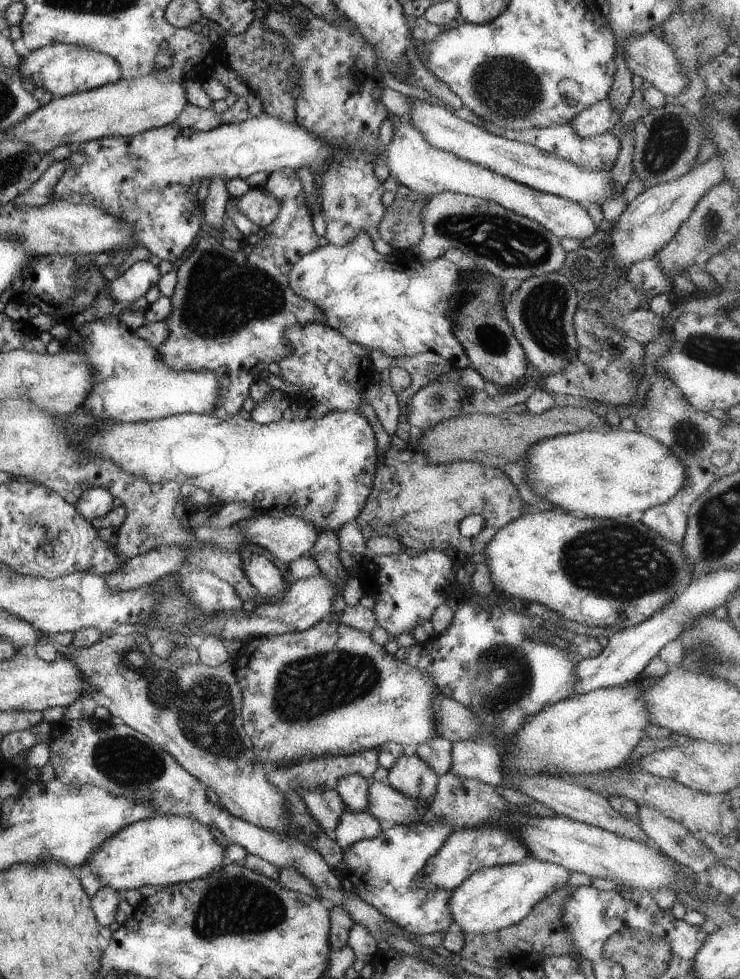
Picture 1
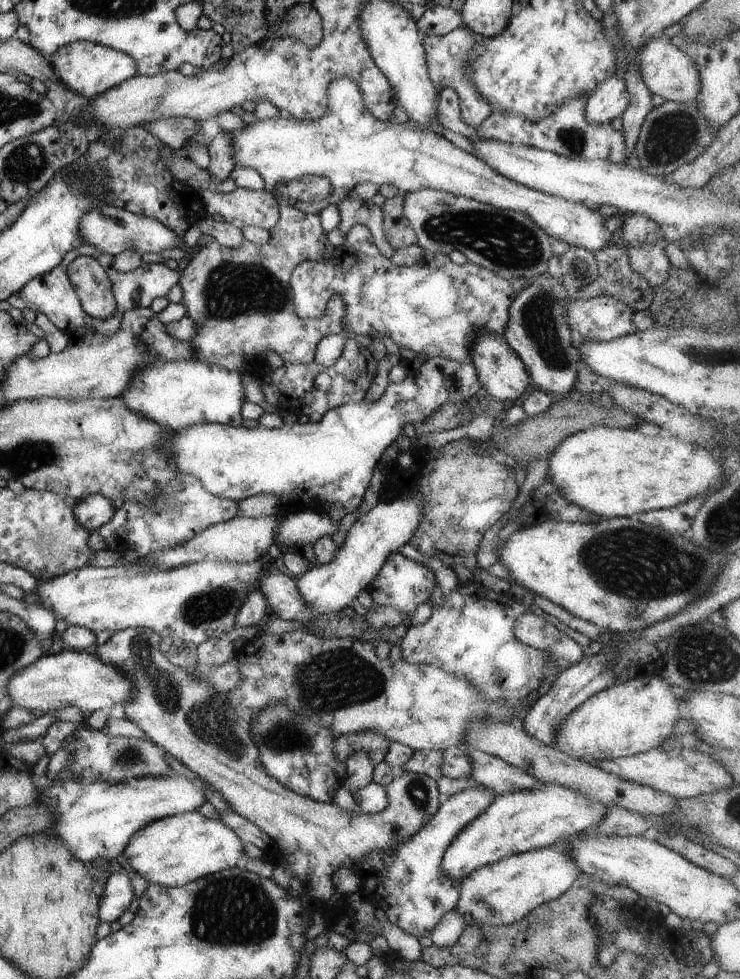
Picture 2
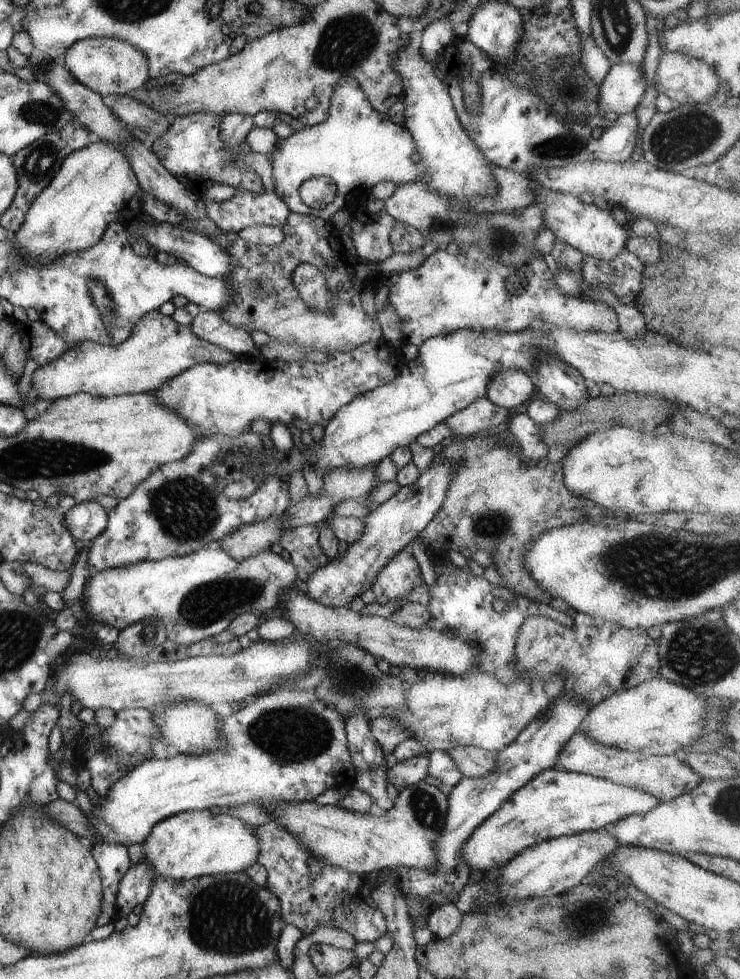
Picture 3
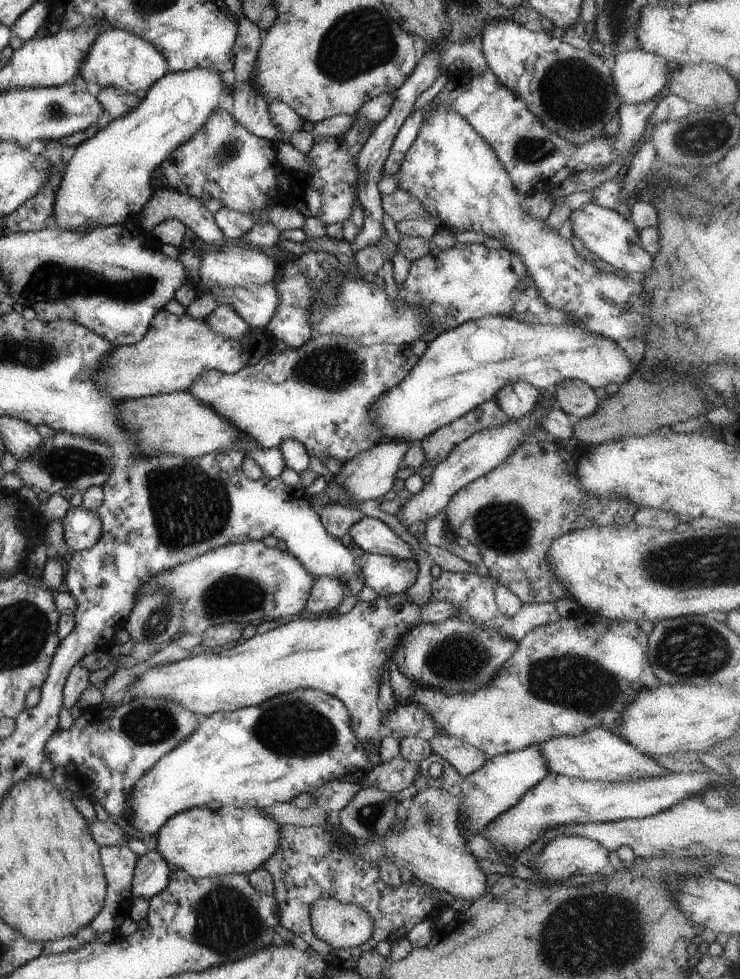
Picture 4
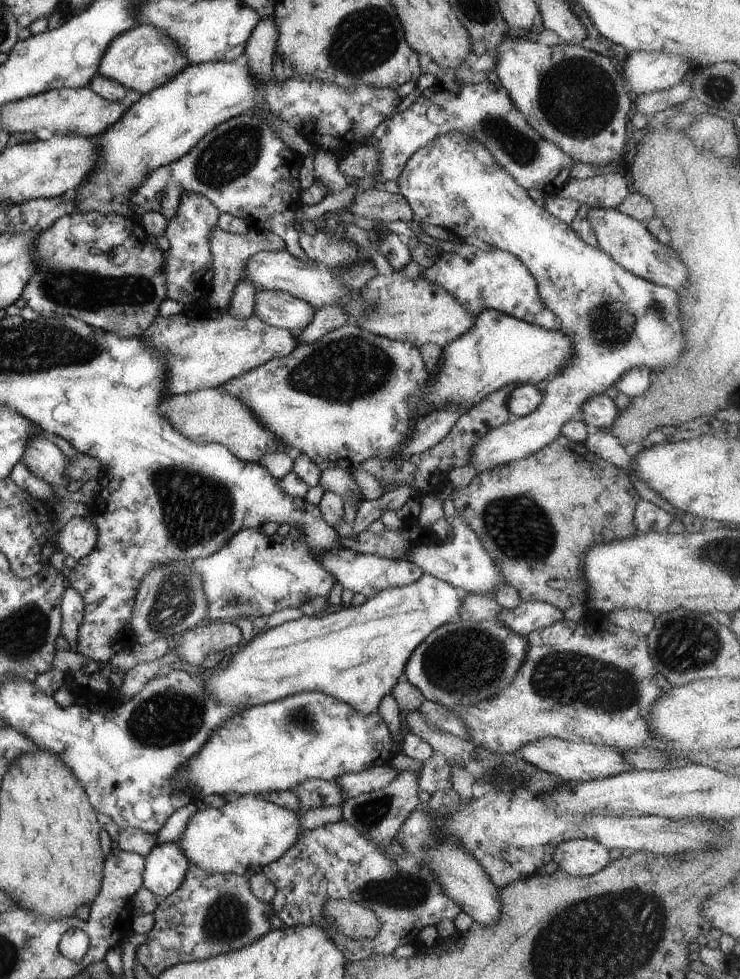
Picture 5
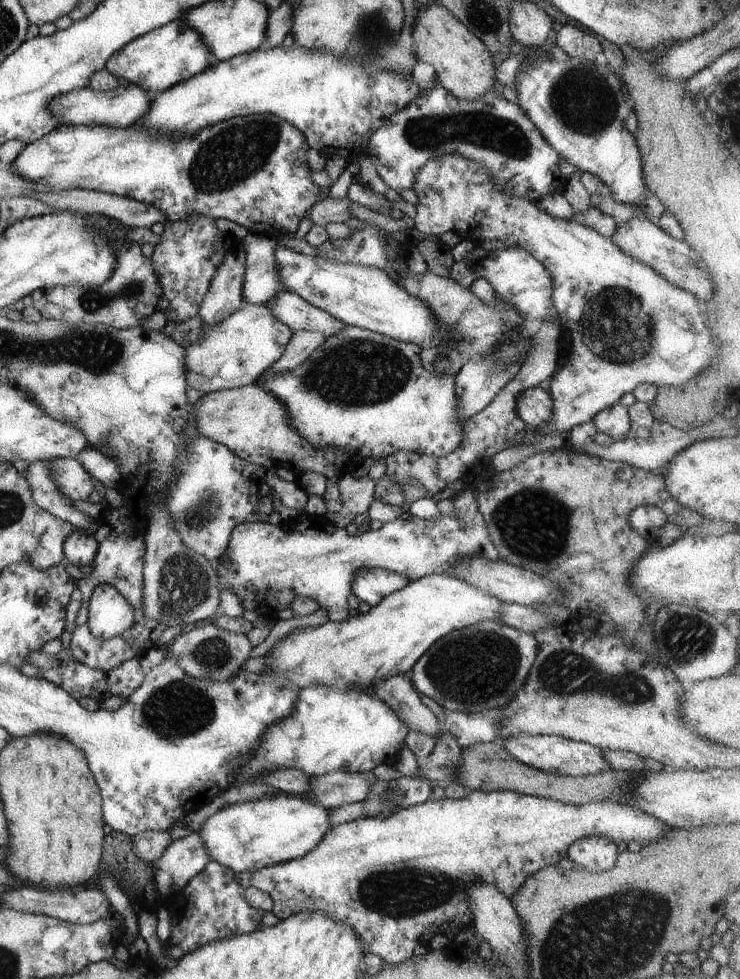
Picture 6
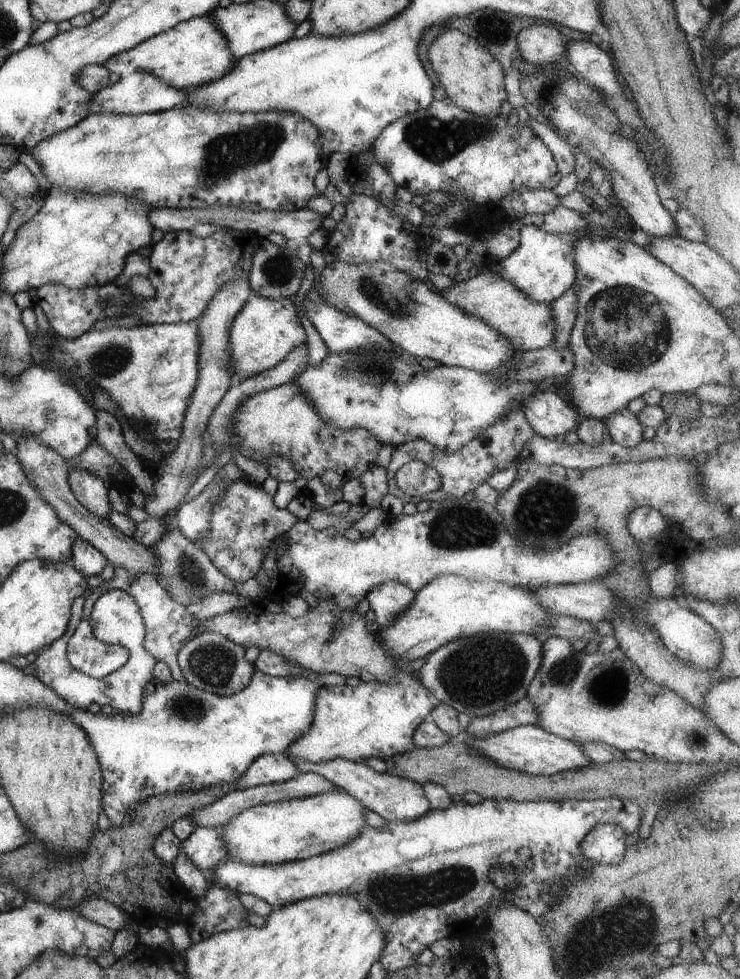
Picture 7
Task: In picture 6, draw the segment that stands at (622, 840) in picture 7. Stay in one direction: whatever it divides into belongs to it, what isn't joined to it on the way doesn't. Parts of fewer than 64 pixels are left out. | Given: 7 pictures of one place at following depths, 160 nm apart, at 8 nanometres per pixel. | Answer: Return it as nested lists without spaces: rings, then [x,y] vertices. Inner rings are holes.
[[[584,837],[576,839],[567,848],[567,858],[578,867],[601,873],[610,870],[617,861],[618,846],[608,837]]]

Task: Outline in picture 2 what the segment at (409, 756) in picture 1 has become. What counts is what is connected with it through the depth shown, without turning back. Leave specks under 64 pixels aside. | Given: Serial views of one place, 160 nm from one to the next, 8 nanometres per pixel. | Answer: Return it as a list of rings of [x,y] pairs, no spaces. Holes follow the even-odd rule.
[[[128,627],[112,633],[104,644],[92,650],[104,664],[114,665],[133,685],[133,696],[123,702],[124,716],[132,721],[153,743],[168,755],[187,766],[208,786],[216,789],[236,814],[254,822],[262,832],[270,836],[280,850],[278,862],[289,872],[291,881],[304,885],[308,899],[318,899],[329,908],[344,907],[339,898],[332,873],[338,867],[350,867],[372,851],[394,848],[399,842],[409,839],[432,818],[443,801],[436,781],[425,774],[402,771],[385,786],[388,806],[379,813],[350,813],[337,804],[321,803],[296,794],[270,776],[260,762],[259,750],[249,733],[249,724],[242,721],[230,704],[228,693],[219,693],[208,681],[196,680],[191,671],[173,665],[159,649],[160,635],[153,630]]]

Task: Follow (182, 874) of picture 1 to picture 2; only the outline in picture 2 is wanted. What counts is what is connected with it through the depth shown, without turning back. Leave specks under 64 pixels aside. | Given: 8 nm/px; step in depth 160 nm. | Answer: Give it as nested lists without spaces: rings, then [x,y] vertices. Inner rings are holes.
[[[196,810],[161,818],[144,825],[144,828],[137,830],[132,838],[129,838],[121,855],[129,862],[133,872],[140,874],[147,882],[165,887],[181,887],[227,867],[238,866],[240,858],[245,856],[244,852],[244,844],[221,819],[210,820]]]

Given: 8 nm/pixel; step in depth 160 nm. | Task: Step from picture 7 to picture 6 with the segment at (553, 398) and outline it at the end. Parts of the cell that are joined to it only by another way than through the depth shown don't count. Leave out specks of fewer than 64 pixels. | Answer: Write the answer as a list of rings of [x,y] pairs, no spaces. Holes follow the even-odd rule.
[[[540,385],[523,390],[516,401],[516,414],[530,427],[543,427],[552,409],[552,397]]]

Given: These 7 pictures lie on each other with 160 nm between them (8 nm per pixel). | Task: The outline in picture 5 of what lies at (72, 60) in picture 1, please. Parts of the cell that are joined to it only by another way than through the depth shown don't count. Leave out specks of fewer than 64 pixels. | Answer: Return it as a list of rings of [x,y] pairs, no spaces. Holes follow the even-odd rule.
[[[136,25],[109,42],[97,66],[97,73],[143,95],[161,87],[188,65],[188,59],[176,41],[152,25]]]

